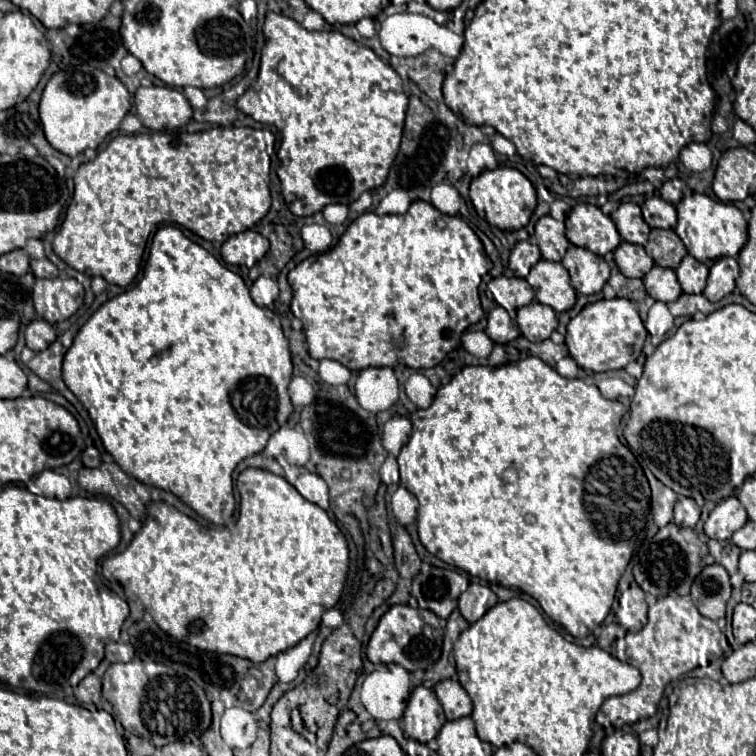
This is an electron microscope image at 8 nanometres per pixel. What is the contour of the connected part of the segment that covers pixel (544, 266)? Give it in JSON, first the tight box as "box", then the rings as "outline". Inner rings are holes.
{"box":[526,260,576,314],"outline":[[[540,260],[532,266],[526,282],[534,288],[536,300],[550,306],[558,314],[570,310],[576,302],[576,292],[570,286],[568,270],[560,262]]]}

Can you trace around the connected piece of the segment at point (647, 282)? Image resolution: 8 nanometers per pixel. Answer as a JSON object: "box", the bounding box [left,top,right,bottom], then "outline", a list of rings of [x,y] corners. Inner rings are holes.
{"box":[644,266,682,302],"outline":[[[654,266],[646,276],[644,276],[644,286],[646,292],[658,300],[658,302],[676,302],[678,296],[682,294],[682,288],[678,284],[676,272],[670,268]]]}

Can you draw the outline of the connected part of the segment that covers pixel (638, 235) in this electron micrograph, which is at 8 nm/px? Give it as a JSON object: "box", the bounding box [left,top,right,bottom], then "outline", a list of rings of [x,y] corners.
{"box":[610,202,650,246],"outline":[[[624,202],[624,204],[618,206],[616,212],[610,214],[610,218],[614,220],[614,224],[616,224],[616,228],[618,228],[618,232],[620,232],[624,242],[640,244],[640,246],[644,246],[648,242],[650,228],[644,222],[638,204]]]}

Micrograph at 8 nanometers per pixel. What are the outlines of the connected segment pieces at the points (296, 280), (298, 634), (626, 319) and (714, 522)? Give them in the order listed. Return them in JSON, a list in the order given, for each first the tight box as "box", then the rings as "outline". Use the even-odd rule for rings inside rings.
[{"box":[288,202,492,370],"outline":[[[412,202],[406,214],[378,216],[374,212],[364,212],[360,218],[356,218],[350,224],[350,228],[340,238],[336,248],[332,248],[330,252],[324,252],[324,254],[310,256],[304,262],[300,262],[294,270],[290,270],[288,282],[290,282],[293,292],[290,309],[293,315],[302,321],[304,332],[306,332],[308,352],[316,360],[324,360],[324,358],[336,360],[342,366],[346,366],[348,370],[364,370],[364,368],[370,368],[370,366],[390,366],[390,368],[394,368],[400,362],[404,362],[406,366],[415,370],[429,369],[436,366],[450,350],[454,350],[460,344],[460,338],[468,330],[468,326],[476,324],[484,316],[482,306],[480,306],[480,298],[478,298],[478,286],[482,282],[482,276],[487,274],[491,268],[492,262],[486,256],[480,238],[472,232],[472,228],[464,220],[460,220],[458,216],[444,216],[442,212],[436,212],[436,208],[432,208],[432,204],[428,204],[428,202]],[[438,218],[446,220],[448,226],[444,230],[436,228]]]},{"box":[102,468,348,662],"outline":[[[246,468],[236,480],[240,494],[238,520],[224,528],[204,528],[192,518],[164,502],[148,506],[148,518],[130,546],[102,562],[102,574],[119,583],[126,595],[130,615],[122,630],[150,612],[152,619],[166,634],[186,640],[194,648],[216,654],[234,654],[250,662],[264,662],[276,656],[320,626],[322,614],[330,610],[344,588],[348,570],[348,544],[340,528],[328,518],[326,510],[308,502],[284,478]]]},{"box":[566,298,648,372],"outline":[[[614,298],[614,300],[598,300],[584,306],[584,310],[568,324],[566,346],[570,356],[576,360],[580,368],[588,372],[608,372],[626,368],[626,364],[634,362],[644,348],[646,336],[648,332],[638,316],[634,302]]]},{"box":[704,496,748,540],"outline":[[[736,496],[726,498],[720,502],[708,516],[704,524],[704,532],[708,538],[714,540],[730,540],[736,530],[740,530],[748,522],[744,506],[738,502]]]}]

